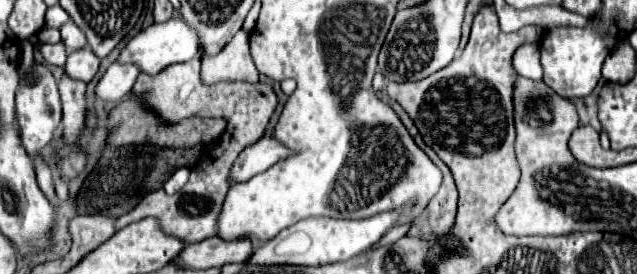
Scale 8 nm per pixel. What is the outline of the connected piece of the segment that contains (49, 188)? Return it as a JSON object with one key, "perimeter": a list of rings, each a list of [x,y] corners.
{"perimeter":[[[39,154],[35,156],[35,172],[37,172],[37,182],[39,182],[39,188],[43,190],[43,194],[49,198],[51,204],[57,204],[55,192],[53,192],[53,176],[51,176],[51,168],[47,166],[47,162],[45,162]]]}

